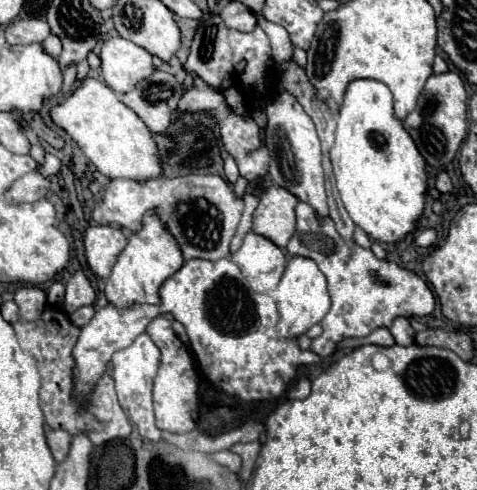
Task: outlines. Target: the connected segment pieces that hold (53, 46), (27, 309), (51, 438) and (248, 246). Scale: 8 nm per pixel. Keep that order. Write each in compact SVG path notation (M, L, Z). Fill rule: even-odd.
M48 35L48 37L42 41L42 47L44 47L46 53L50 53L50 55L54 55L54 57L58 57L58 55L62 53L62 41L58 41L58 37L54 37L54 35Z
M20 287L14 293L14 301L20 307L20 321L36 321L46 305L46 293L38 287Z
M50 429L50 431L46 433L46 439L48 439L50 451L52 451L56 463L62 463L62 461L68 457L72 437L70 437L66 431L54 431L54 429Z
M254 231L244 235L242 247L232 255L232 259L242 269L250 287L260 293L274 291L286 267L284 253L270 239Z

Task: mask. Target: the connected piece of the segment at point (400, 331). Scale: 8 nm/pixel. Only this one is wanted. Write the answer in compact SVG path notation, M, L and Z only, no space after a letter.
M396 317L390 325L390 333L398 345L410 345L414 341L414 329L406 317Z

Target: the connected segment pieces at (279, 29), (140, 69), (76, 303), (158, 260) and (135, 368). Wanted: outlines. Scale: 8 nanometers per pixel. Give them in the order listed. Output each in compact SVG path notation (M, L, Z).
M264 17L258 19L258 25L262 25L264 33L268 36L270 45L272 45L272 53L274 53L274 59L276 63L282 63L282 61L288 61L292 57L292 43L288 39L288 33L286 29L276 23L270 23L266 21Z
M120 35L104 41L100 49L100 59L102 77L116 93L126 93L134 89L138 81L146 79L154 71L152 55Z
M76 271L66 283L66 303L64 303L66 313L72 313L84 305L94 305L94 301L96 291L92 289L88 277L84 275L84 271Z
M154 209L146 211L142 217L142 229L132 233L128 239L128 245L124 251L118 255L118 261L112 269L110 279L106 281L106 299L114 303L118 309L126 309L134 303L160 303L158 299L158 289L160 285L174 275L184 263L182 251L174 235L166 229L162 219Z
M142 333L134 339L134 343L126 349L120 349L112 357L112 377L116 383L116 393L122 409L130 417L130 421L136 425L138 433L150 441L164 439L164 431L160 431L154 423L154 411L152 411L152 381L160 365L160 349L154 345L148 333Z

